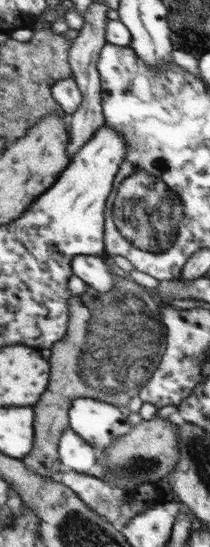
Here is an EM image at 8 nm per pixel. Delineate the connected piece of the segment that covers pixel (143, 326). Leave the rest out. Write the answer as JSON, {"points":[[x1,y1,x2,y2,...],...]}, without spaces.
{"points":[[106,255,106,258,108,258,110,262,109,268,111,268,113,274,118,277,118,287,110,293,101,294,91,286,89,292,86,295,74,296,73,299,69,299,69,301,71,301,71,323,69,323,69,331,67,331,65,339,62,339,61,342,58,342,56,346,52,348,52,383,49,387,49,391,45,393,44,398,41,399,41,401,36,405,37,443,35,449,33,449,32,455,29,455,27,459,23,460,25,460,25,464,27,464,27,466,29,466,33,472,39,472,50,478,53,477,53,475,57,475,57,473,61,473,61,469,63,469,63,463,61,461,61,440,64,437,64,434,71,428,70,415,74,401,79,398,89,397,99,400,106,400,109,403,118,405,127,405,129,403,133,403,133,399,140,397,144,387,147,386,147,383,149,383,149,381,154,378,154,375,157,373,157,370,159,370,162,360,165,359,166,352,169,348,169,327,166,327,165,315,161,315,162,299,159,297,157,290,150,290,149,287,141,287,139,283,135,283,131,276,127,274,131,270,134,270,135,267,126,257,122,255,116,255,110,258]]}

